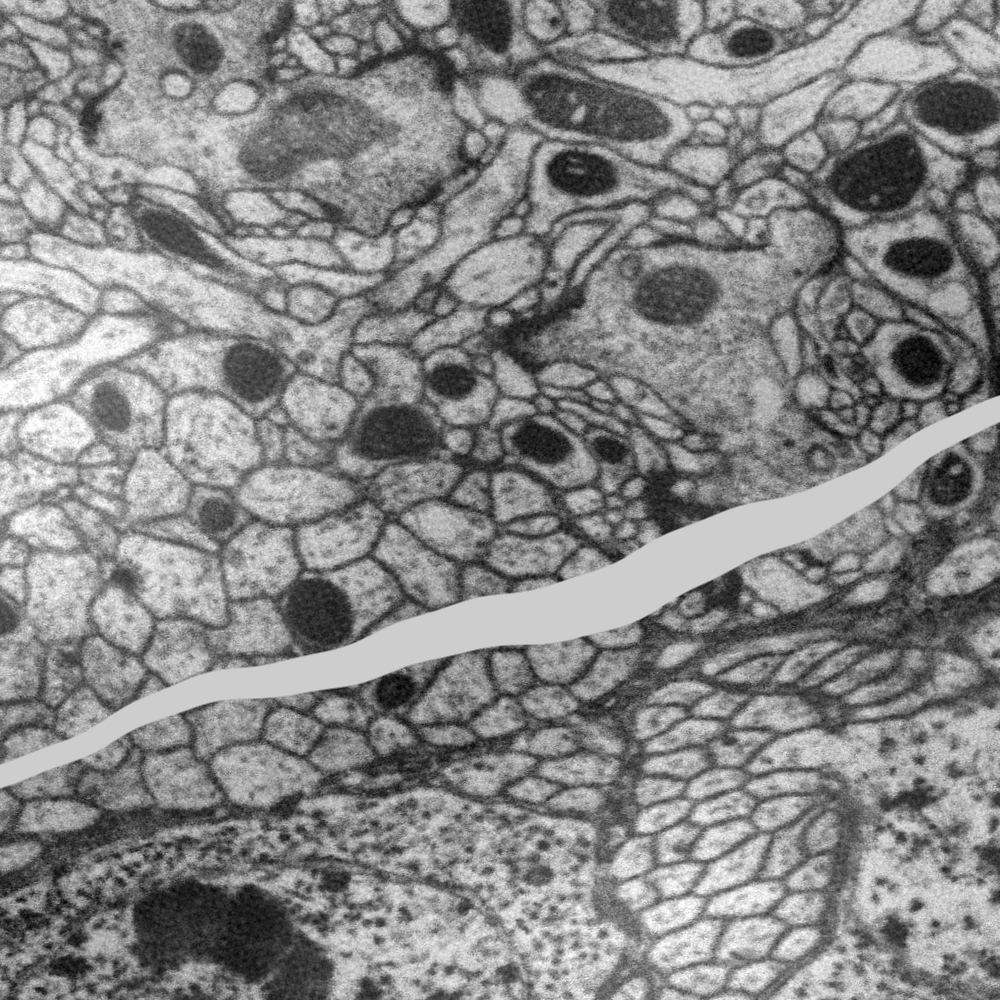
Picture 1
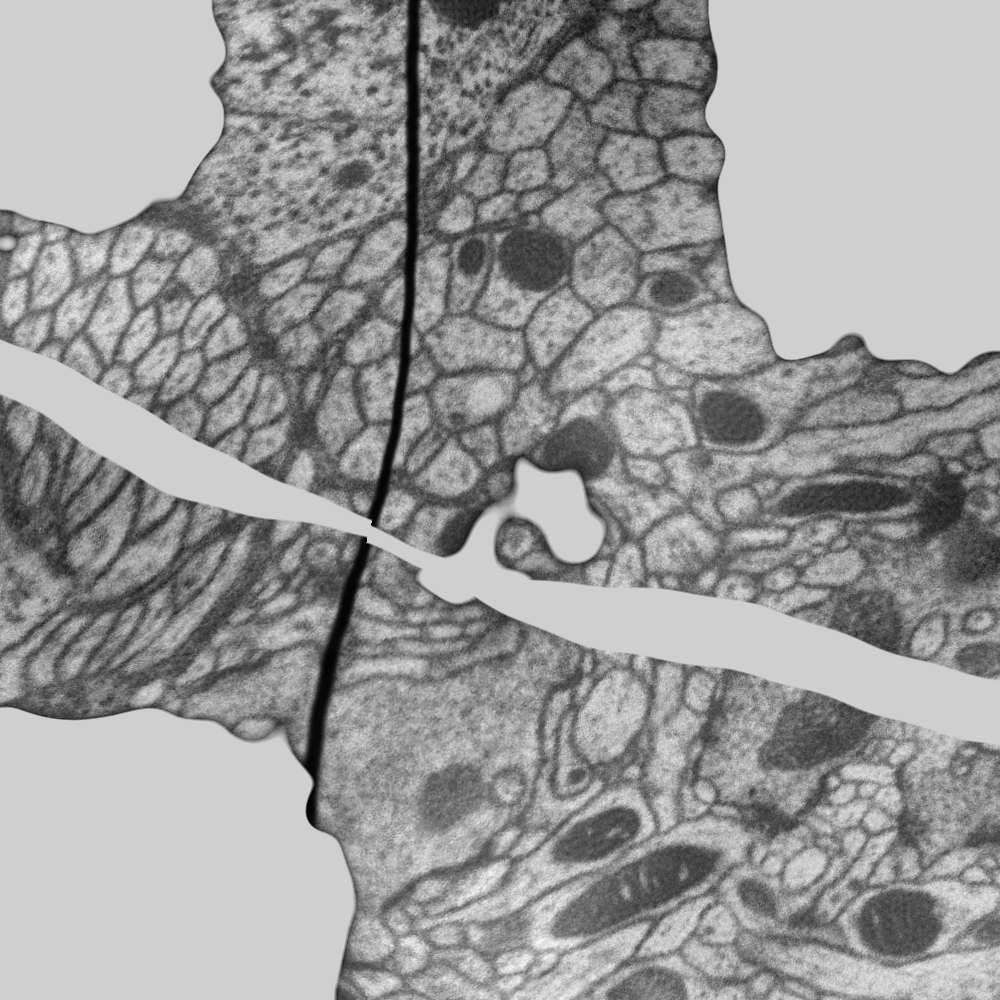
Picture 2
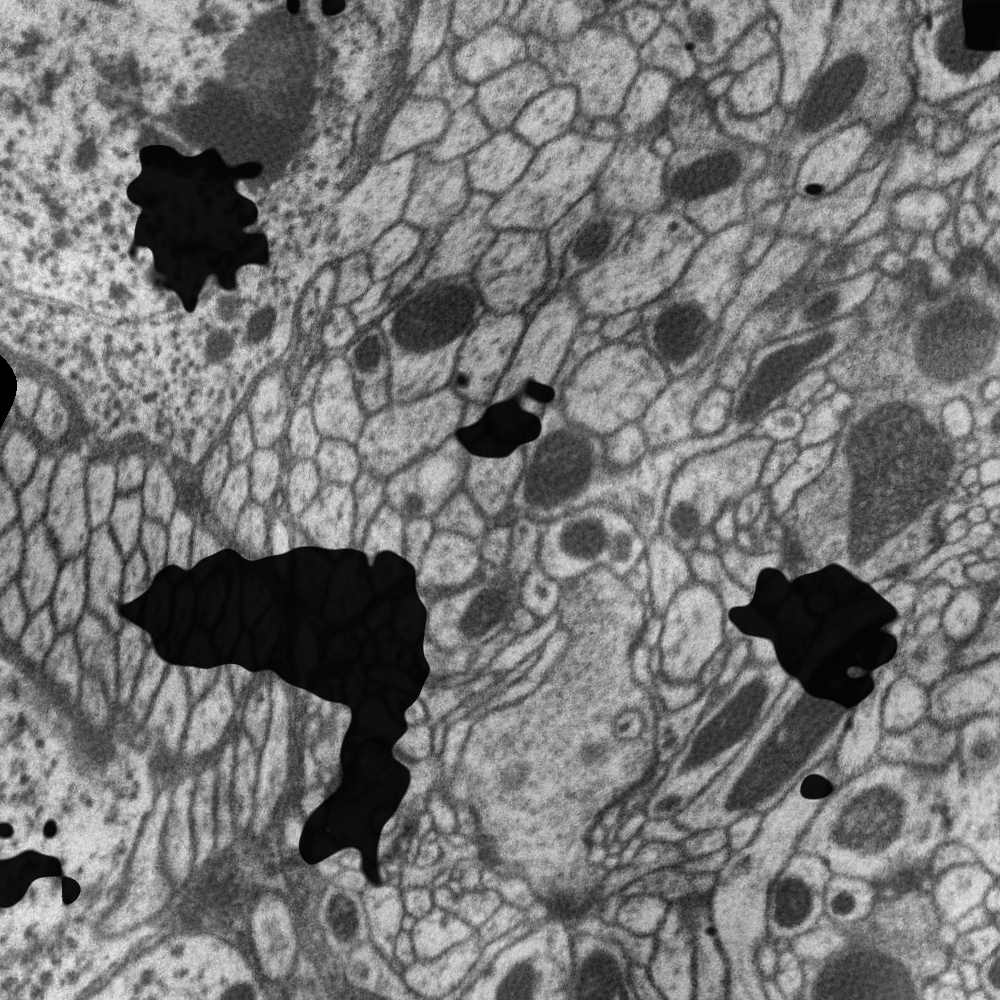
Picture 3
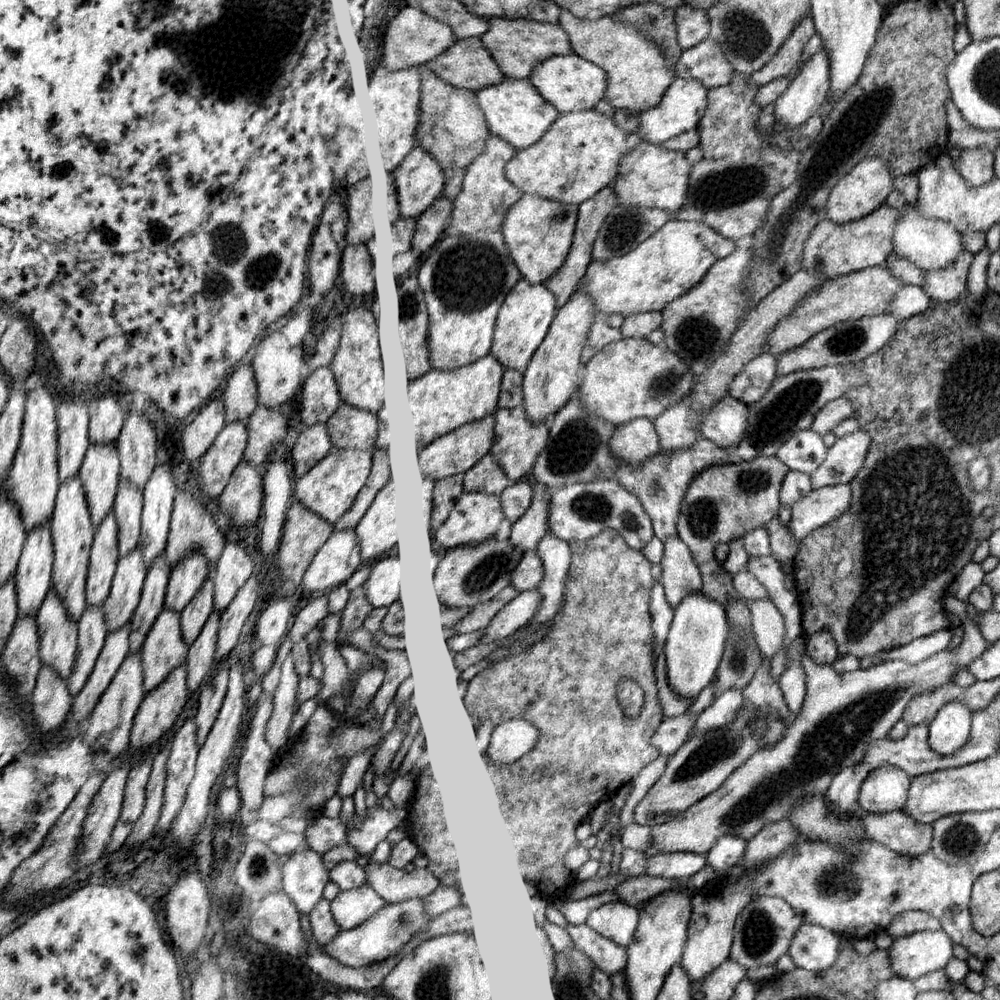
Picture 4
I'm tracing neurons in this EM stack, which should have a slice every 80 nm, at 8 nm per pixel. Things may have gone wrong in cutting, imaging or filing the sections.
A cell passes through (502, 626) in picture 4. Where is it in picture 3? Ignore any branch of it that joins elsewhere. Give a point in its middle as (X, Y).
(509, 657)

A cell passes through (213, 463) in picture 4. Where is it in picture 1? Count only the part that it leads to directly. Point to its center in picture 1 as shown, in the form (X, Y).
(581, 769)

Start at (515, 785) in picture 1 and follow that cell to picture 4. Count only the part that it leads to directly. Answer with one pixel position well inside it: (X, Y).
(239, 397)

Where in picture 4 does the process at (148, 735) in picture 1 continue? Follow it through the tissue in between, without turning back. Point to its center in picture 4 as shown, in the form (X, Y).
(466, 65)

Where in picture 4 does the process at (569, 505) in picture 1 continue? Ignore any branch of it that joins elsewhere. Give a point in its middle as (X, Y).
(381, 584)

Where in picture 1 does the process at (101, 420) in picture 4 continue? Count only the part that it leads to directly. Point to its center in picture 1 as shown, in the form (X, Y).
(635, 894)

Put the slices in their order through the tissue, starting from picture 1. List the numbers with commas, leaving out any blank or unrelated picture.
1, 2, 3, 4

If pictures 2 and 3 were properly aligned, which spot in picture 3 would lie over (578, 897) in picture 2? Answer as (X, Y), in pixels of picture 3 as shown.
(747, 771)

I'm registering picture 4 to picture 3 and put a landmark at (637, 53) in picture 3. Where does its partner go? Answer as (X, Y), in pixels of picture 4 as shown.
(679, 55)

